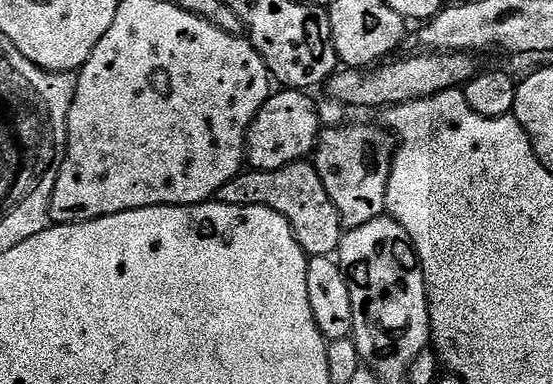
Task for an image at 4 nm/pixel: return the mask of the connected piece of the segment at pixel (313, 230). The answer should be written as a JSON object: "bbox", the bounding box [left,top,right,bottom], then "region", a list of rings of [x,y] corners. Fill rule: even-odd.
{"bbox":[217,160,344,257],"region":[[[305,160],[294,161],[290,165],[285,165],[272,171],[243,171],[234,178],[233,181],[224,183],[220,187],[217,200],[226,205],[263,205],[288,219],[300,247],[310,257],[328,257],[337,254],[338,244],[342,242],[344,236],[344,226],[332,199],[328,199],[328,191],[324,191],[324,183],[320,183],[320,175],[314,169],[313,164]]]}

